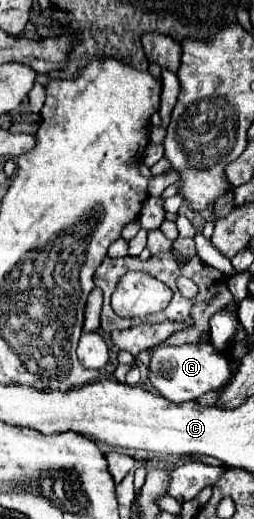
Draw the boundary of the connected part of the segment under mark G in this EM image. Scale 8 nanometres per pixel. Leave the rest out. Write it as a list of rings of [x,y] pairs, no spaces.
[[[210,342],[200,344],[182,344],[182,346],[160,346],[154,348],[150,354],[150,366],[148,366],[148,380],[152,388],[164,396],[166,400],[172,400],[176,404],[196,400],[198,396],[206,394],[208,390],[224,388],[230,380],[230,364],[228,358],[216,350]]]

